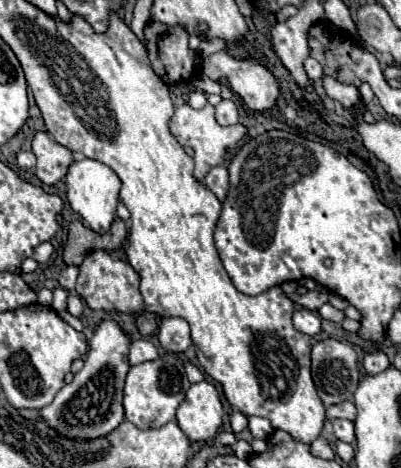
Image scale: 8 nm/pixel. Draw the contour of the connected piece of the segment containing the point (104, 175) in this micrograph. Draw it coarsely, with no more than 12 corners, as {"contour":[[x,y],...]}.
{"contour":[[93,159],[73,161],[67,199],[99,235],[115,221],[121,179]]}

